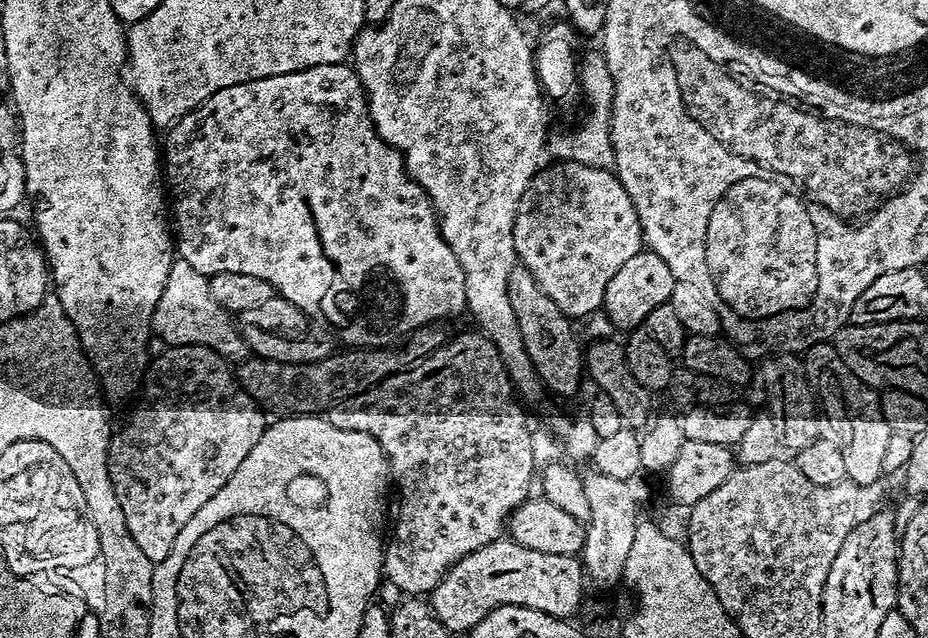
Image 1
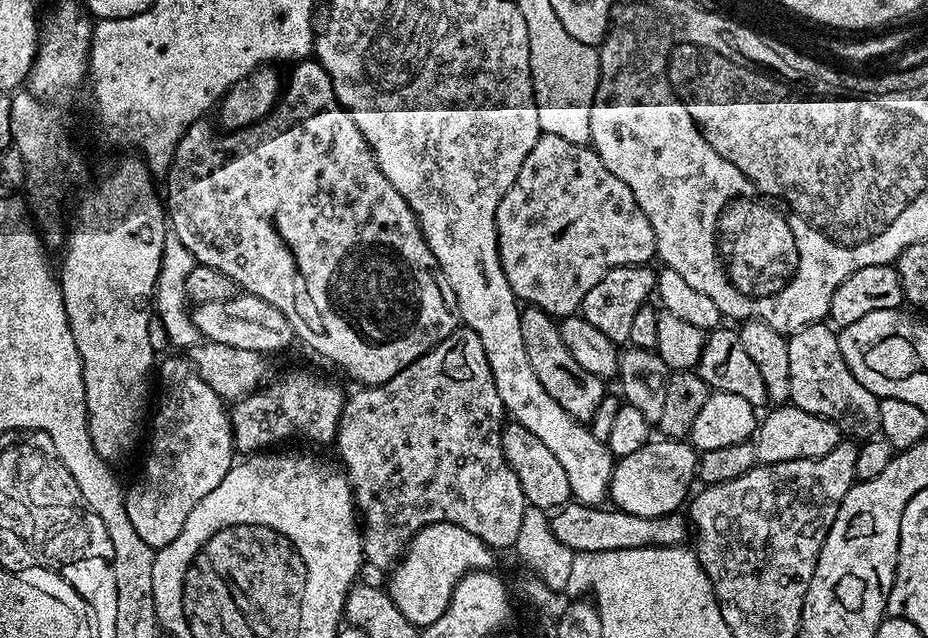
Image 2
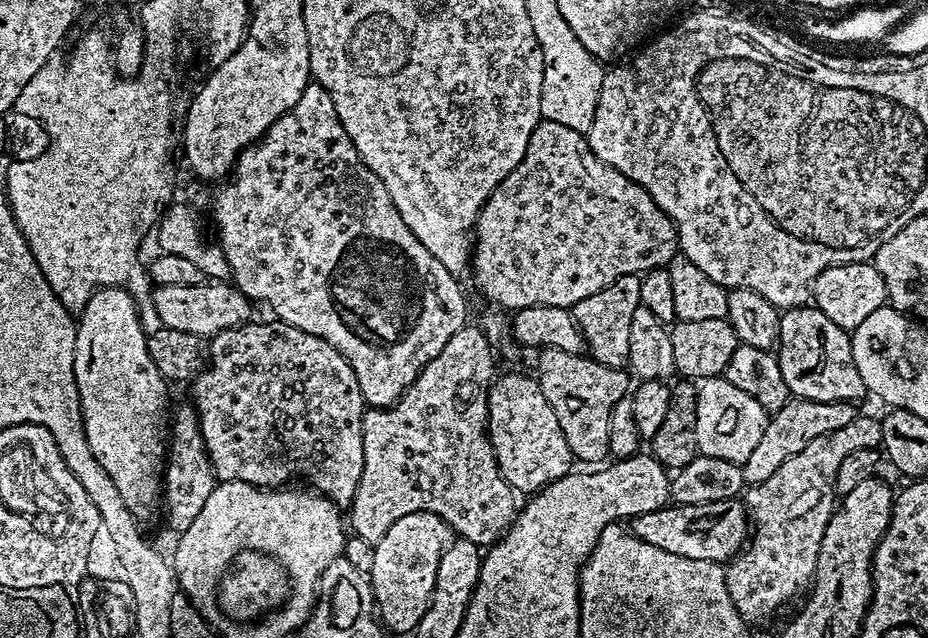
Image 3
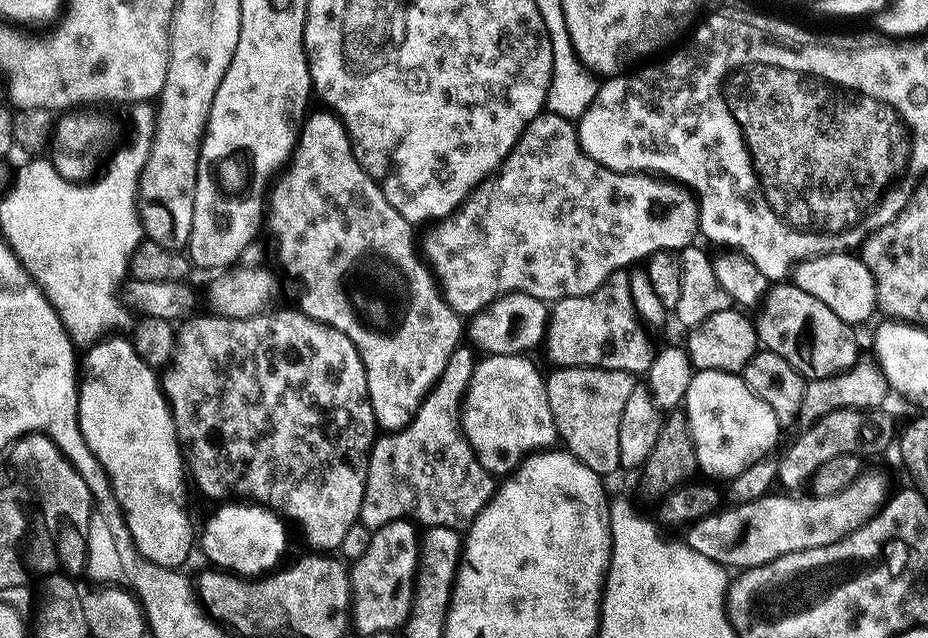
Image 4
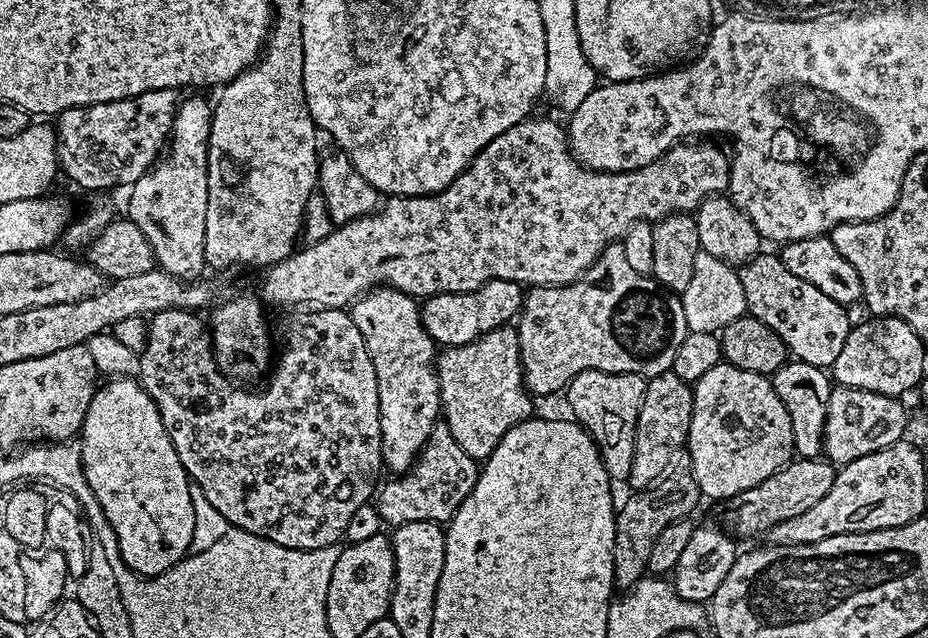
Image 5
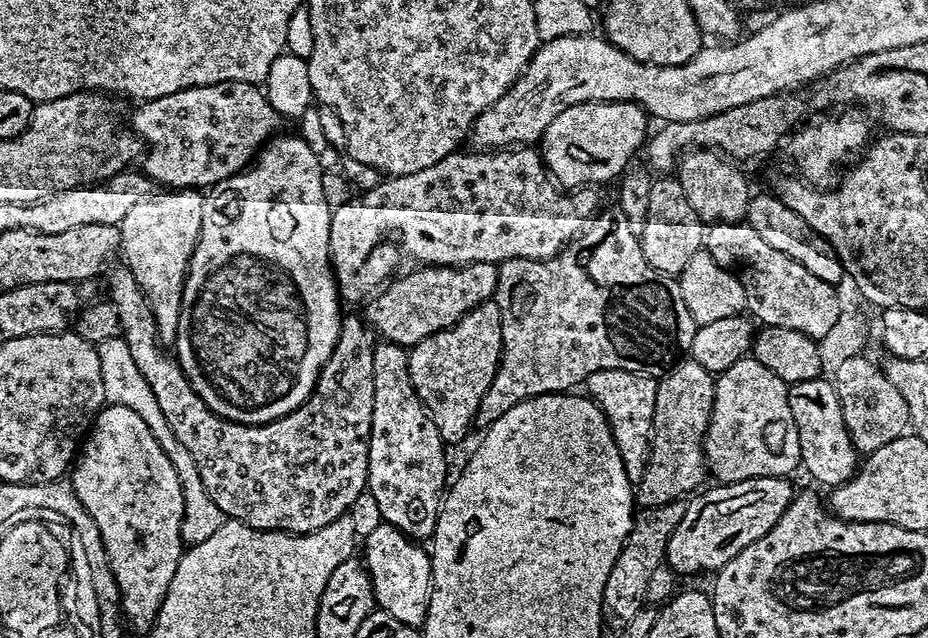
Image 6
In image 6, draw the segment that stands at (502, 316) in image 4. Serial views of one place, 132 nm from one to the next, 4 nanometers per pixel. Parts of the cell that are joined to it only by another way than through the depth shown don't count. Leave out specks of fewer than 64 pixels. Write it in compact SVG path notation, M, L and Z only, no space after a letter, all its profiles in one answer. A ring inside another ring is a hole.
M474 262L453 266L451 264L429 264L427 266L413 267L413 272L397 275L388 281L387 285L375 293L367 301L368 309L362 312L363 319L369 329L377 337L383 338L389 344L411 346L422 342L430 334L434 334L443 328L449 328L458 318L462 318L474 306L478 306L483 300L491 300L496 294L498 282L498 267L490 262Z

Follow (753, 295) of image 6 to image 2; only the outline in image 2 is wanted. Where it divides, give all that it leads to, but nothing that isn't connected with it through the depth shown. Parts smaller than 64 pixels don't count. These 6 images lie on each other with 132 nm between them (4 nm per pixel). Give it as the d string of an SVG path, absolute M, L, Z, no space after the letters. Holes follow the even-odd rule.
M827 323L806 324L788 336L790 350L790 390L795 407L815 416L833 420L841 433L852 438L872 438L880 432L880 400L846 366L840 353L839 335Z

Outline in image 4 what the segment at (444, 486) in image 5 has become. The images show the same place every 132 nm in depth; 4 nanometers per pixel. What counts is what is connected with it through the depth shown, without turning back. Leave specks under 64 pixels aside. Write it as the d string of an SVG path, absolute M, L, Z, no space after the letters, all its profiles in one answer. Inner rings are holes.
M457 346L450 354L450 362L446 362L446 370L442 370L414 419L398 432L377 435L368 455L366 490L362 494L359 523L375 530L395 520L410 520L429 528L464 530L488 504L494 491L494 477L478 462L468 439L464 437L464 429L460 427L460 406L476 362L477 357L471 347Z

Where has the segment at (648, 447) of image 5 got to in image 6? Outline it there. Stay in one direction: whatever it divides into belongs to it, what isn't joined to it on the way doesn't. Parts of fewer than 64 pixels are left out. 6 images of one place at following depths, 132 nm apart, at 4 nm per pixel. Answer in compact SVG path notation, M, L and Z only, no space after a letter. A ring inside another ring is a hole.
M691 358L677 359L670 371L659 377L658 398L654 398L650 458L634 488L634 500L640 508L666 506L666 502L695 493L705 483L704 436L708 433L715 393L713 373L708 372L706 366L698 366L698 362Z

